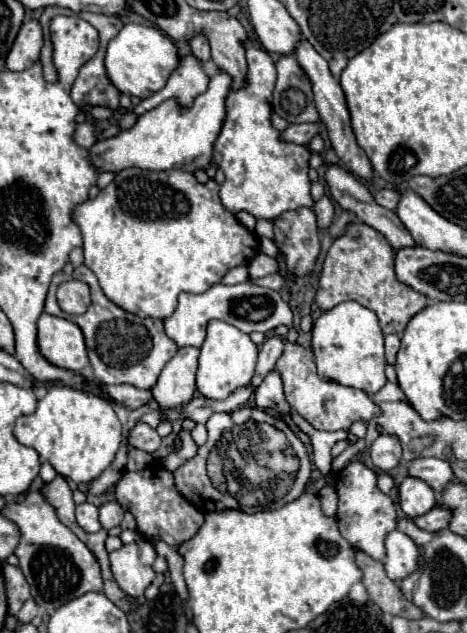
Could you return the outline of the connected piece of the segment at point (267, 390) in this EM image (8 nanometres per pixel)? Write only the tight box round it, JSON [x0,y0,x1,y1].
[254,370,284,408]

